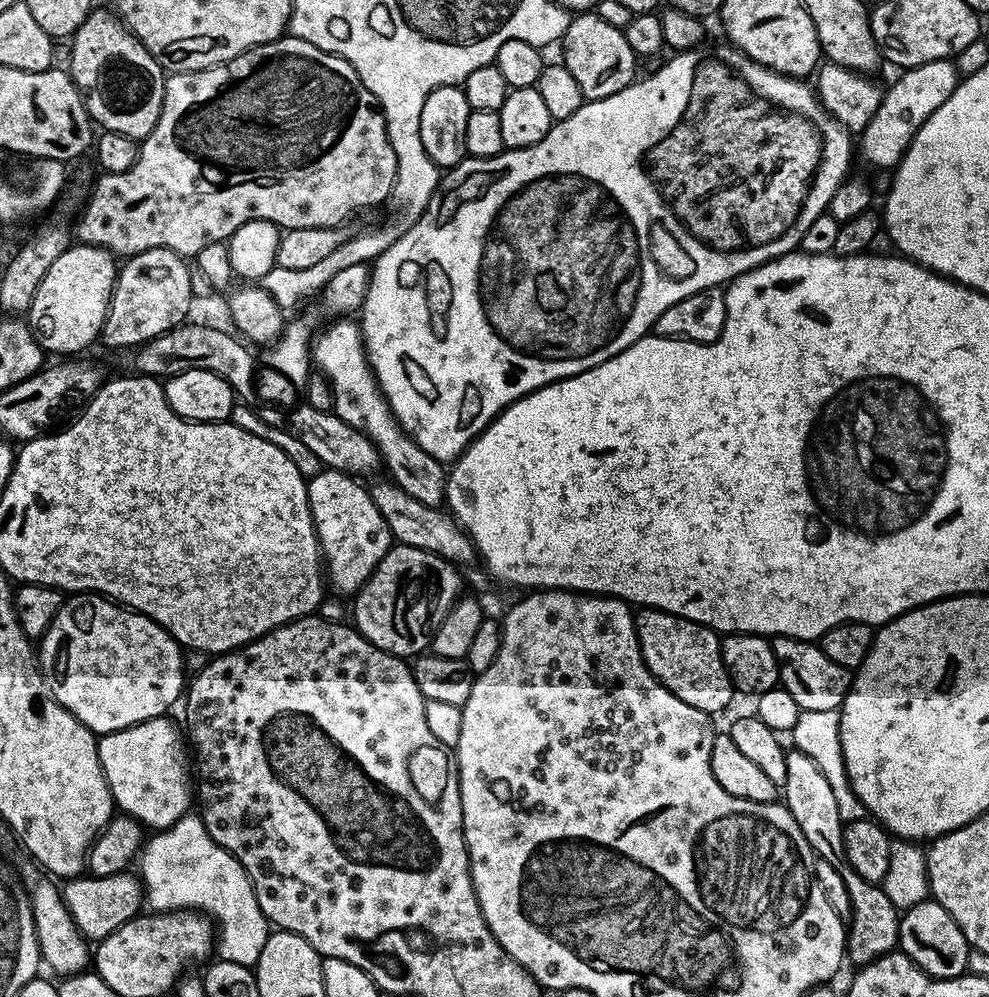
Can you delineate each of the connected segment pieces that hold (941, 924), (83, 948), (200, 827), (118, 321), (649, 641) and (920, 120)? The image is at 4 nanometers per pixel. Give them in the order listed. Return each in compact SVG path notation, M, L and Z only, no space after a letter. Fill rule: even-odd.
M929 898L918 903L900 916L899 947L908 955L915 967L933 980L955 980L967 973L968 939L962 934L961 927L950 918L950 914L941 904Z
M28 862L24 872L25 885L23 884L23 887L28 893L29 902L32 903L32 917L43 963L47 967L49 964L54 971L62 972L61 974L83 973L90 964L90 944L85 937L80 935L76 919L72 917L67 904L64 903L61 889L55 888L51 884L53 881L35 863Z
M189 814L182 817L174 822L172 828L161 831L159 836L160 868L164 872L172 872L173 884L150 881L146 884L147 903L149 900L156 904L156 912L179 913L181 909L192 909L205 917L213 916L220 927L216 950L218 954L220 952L222 960L247 968L253 967L266 944L270 925L258 906L252 884L240 863L232 857L231 852L221 844L216 844L214 838L210 838L199 815Z
M151 248L144 253L125 259L116 277L116 287L108 302L108 317L104 320L102 340L112 348L135 349L161 336L179 321L185 313L185 299L167 298L168 286L174 277L184 272L183 257L169 248ZM152 292L159 294L152 294Z
M655 610L641 611L635 622L646 666L682 702L709 714L722 711L731 702L734 687L723 664L721 637L717 633L703 624L691 624L689 620Z
M934 59L930 62L922 63L914 68L905 69L900 78L896 79L894 84L885 89L882 96L882 102L879 104L874 117L870 119L863 131L858 136L858 154L870 164L880 168L893 169L903 160L904 153L908 151L911 144L920 140L917 134L920 128L932 118L930 117L938 108L943 109L951 99L953 93L960 81L959 69L955 68L951 59Z

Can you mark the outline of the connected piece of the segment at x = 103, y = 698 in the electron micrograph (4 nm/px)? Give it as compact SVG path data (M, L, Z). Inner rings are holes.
M96 592L76 594L76 618L63 606L38 640L38 663L56 701L97 737L163 717L184 688L181 645L160 623Z

